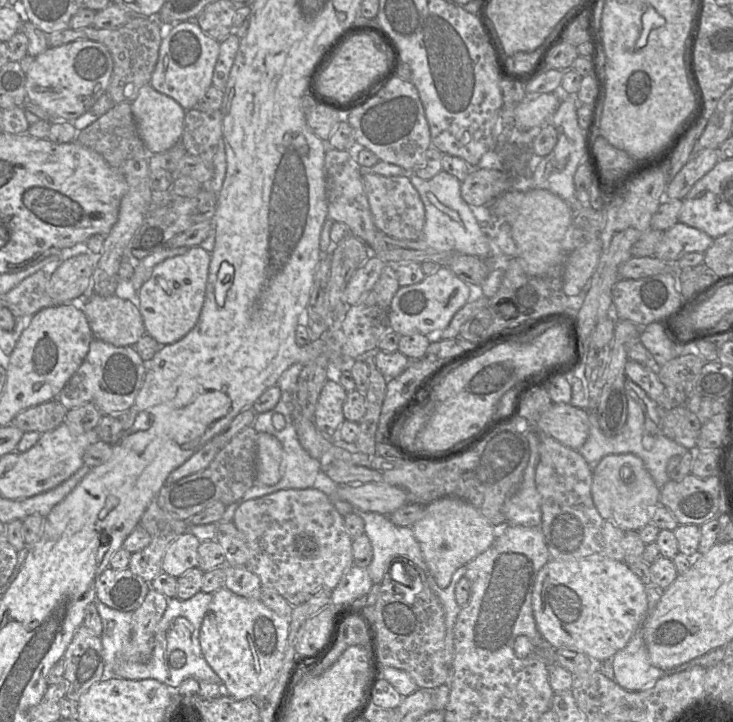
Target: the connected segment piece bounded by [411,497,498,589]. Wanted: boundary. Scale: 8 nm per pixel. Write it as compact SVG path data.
M443 497L425 507L424 516L412 525L424 561L439 588L449 586L455 571L466 566L495 541L495 528L471 503L457 497Z

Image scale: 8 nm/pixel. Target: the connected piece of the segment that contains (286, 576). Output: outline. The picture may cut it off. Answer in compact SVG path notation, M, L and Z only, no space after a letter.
M283 489L242 503L232 523L243 534L249 549L246 569L254 573L261 586L273 589L292 607L297 607L317 591L332 591L353 565L352 538L337 512L323 492L314 489Z

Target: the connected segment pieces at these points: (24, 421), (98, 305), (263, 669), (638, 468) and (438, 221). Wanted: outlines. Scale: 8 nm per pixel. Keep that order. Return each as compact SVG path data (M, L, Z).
M53 399L21 411L11 425L23 432L45 433L63 423L67 411L58 399Z
M92 291L80 300L94 338L117 347L133 346L146 334L140 310L115 294L104 297Z
M222 587L213 593L202 621L199 643L204 659L222 681L223 692L235 700L250 699L277 674L281 667L289 622L268 609L260 600L238 596Z
M612 454L601 459L592 475L592 497L599 514L614 526L637 531L650 522L653 511L659 505L660 488L657 487L643 461L634 454Z
M441 170L433 178L424 180L415 174L409 178L417 190L425 208L425 223L420 239L437 250L457 251L480 258L502 253L490 237L490 226L481 225L471 207L461 197L461 182L453 175Z

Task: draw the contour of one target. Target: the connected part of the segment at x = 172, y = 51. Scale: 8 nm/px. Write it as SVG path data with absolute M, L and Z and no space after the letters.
M195 20L177 23L162 38L159 58L152 73L150 85L174 99L186 111L190 110L212 85L219 51L220 42L204 33Z

